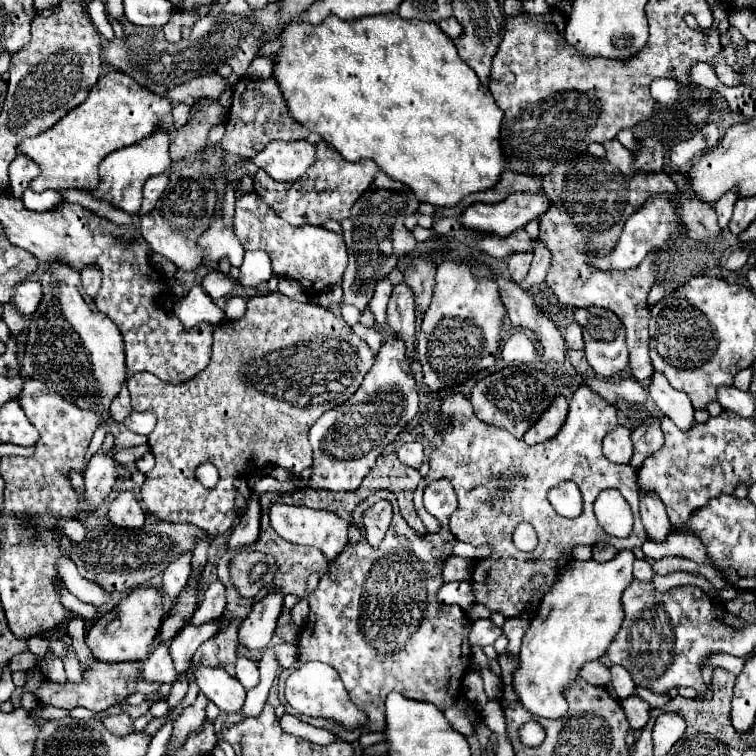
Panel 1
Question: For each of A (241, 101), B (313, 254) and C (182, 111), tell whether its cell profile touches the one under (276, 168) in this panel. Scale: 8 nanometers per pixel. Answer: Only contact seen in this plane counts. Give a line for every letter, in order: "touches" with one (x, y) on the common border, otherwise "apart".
A: touches (276, 140)
B: apart
C: apart

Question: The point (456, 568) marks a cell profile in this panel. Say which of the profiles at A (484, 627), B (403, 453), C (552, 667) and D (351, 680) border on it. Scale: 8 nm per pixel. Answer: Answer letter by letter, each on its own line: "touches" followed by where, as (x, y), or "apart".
A: apart
B: apart
C: apart
D: touches (439, 567)

